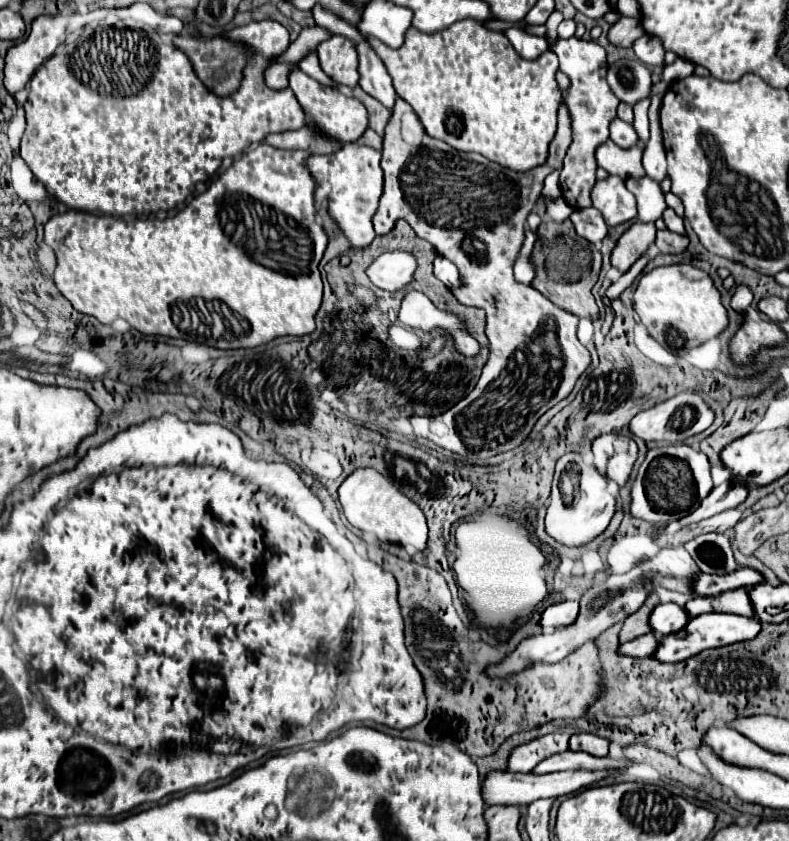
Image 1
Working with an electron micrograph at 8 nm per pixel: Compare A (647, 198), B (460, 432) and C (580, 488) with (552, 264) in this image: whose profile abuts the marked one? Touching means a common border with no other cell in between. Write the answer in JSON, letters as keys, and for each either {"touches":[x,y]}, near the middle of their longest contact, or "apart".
{"A":"apart","B":{"touches":[553,302]},"C":"apart"}

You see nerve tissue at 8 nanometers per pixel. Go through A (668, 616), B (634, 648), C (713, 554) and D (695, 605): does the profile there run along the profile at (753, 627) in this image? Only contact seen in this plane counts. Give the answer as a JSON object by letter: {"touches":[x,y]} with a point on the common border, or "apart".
{"A":{"touches":[677,630]},"B":{"touches":[656,647]},"C":"apart","D":{"touches":[723,612]}}

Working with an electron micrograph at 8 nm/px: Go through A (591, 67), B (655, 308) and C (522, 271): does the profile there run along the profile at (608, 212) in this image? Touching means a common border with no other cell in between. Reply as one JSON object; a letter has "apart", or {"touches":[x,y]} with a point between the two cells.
{"A":{"touches":[590,193]},"B":"apart","C":"apart"}

